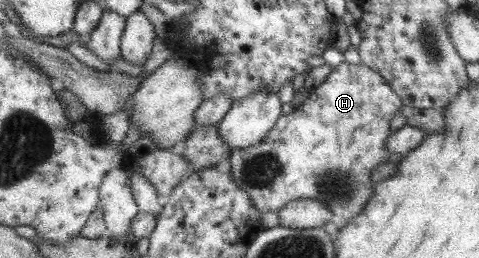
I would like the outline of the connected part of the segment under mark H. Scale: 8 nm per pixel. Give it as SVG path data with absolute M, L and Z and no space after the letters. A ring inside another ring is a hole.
M340 63L325 81L310 91L309 97L294 111L282 115L276 126L261 144L232 151L226 167L234 174L234 181L253 197L258 213L279 214L290 202L312 199L324 202L333 214L342 217L346 224L364 212L376 184L373 172L385 166L390 156L388 143L390 124L394 114L405 104L388 81L364 63Z

